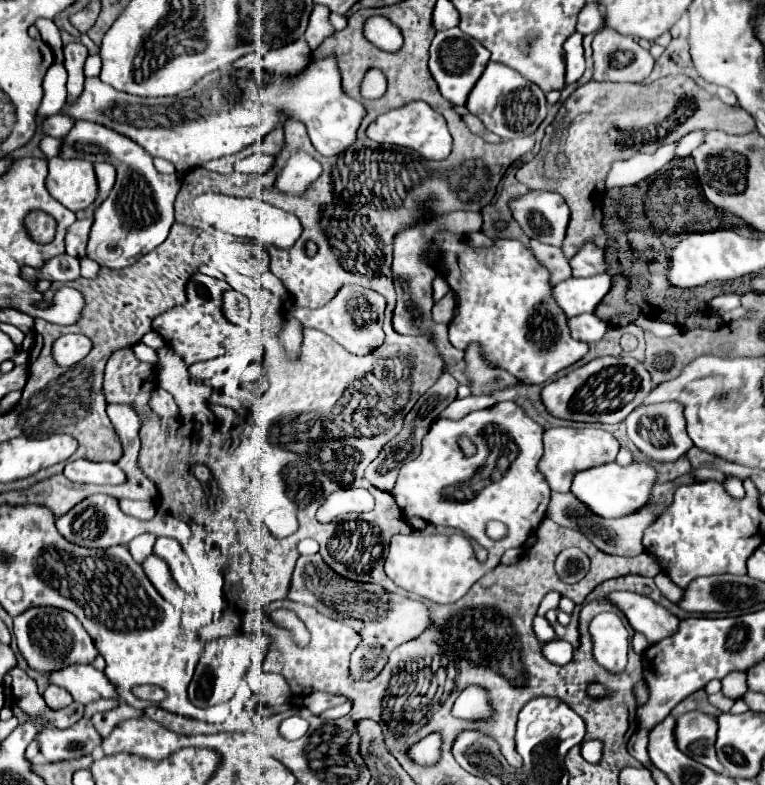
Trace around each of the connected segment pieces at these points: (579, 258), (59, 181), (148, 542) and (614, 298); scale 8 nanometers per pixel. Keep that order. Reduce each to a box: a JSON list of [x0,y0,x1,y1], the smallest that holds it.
[[572,244,606,276],[46,158,98,212],[128,534,156,564],[596,276,640,326]]

